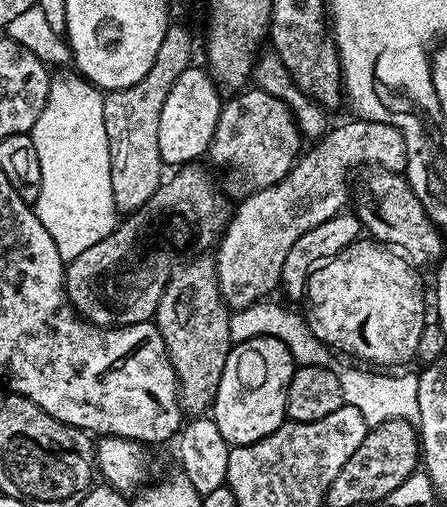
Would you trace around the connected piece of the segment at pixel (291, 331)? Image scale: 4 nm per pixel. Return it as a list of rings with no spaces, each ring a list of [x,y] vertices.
[[[263,299],[260,300],[257,303],[252,303],[248,307],[242,307],[239,308],[238,310],[235,310],[230,316],[229,316],[229,321],[230,321],[230,339],[232,343],[238,344],[241,343],[242,341],[250,340],[253,339],[256,336],[272,336],[275,339],[278,339],[283,342],[284,345],[288,349],[290,349],[291,357],[293,359],[293,362],[296,363],[297,366],[299,367],[326,367],[330,369],[335,375],[338,375],[339,377],[339,385],[342,388],[342,397],[344,399],[344,402],[347,406],[356,408],[360,413],[362,413],[363,420],[366,421],[366,423],[369,425],[369,428],[371,427],[376,427],[378,424],[382,424],[390,419],[407,419],[407,420],[413,420],[417,413],[418,413],[418,379],[417,379],[417,374],[415,372],[411,373],[404,373],[402,375],[392,375],[396,373],[389,373],[386,371],[377,371],[378,373],[370,373],[368,371],[362,371],[356,367],[343,367],[343,365],[337,360],[339,359],[325,344],[318,340],[318,338],[314,337],[313,331],[308,327],[308,322],[305,319],[305,316],[303,314],[298,315],[294,311],[290,311],[276,303],[272,303],[273,300],[270,299]]]

